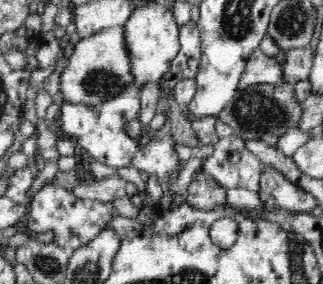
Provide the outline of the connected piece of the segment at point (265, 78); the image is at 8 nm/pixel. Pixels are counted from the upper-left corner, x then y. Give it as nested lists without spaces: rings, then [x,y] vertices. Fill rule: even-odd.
[[[257,46],[247,57],[237,92],[251,84],[279,85],[281,84],[281,76],[283,76],[281,65],[273,57],[265,55]]]

